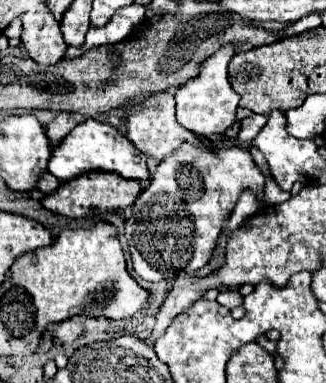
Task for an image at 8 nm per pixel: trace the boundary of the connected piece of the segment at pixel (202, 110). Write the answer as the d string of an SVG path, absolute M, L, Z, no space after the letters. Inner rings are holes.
M228 44L222 46L214 56L202 62L200 76L192 78L184 86L180 86L175 94L176 120L190 132L206 138L206 134L224 134L236 122L236 108L240 96L232 90L228 82L228 62L234 56L236 46ZM188 90L188 92L186 92Z

